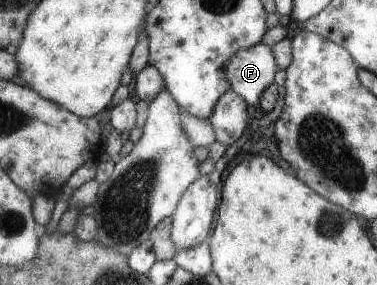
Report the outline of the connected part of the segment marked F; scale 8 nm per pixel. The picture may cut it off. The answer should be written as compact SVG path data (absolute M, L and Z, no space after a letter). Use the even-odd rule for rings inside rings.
M259 43L253 48L239 49L225 70L230 90L242 97L246 105L257 106L262 92L273 81L278 63L270 47Z

